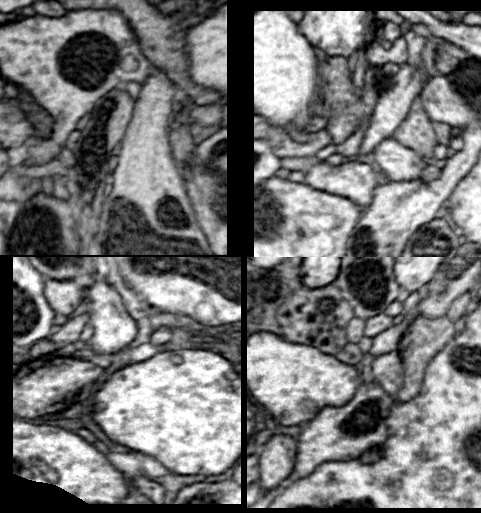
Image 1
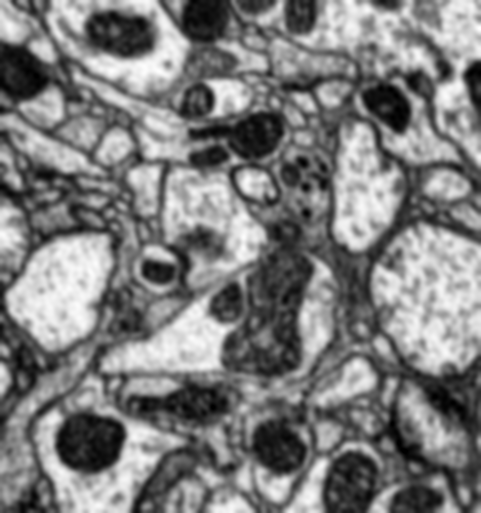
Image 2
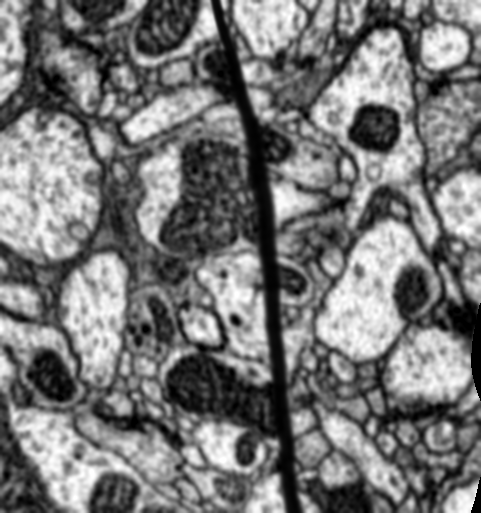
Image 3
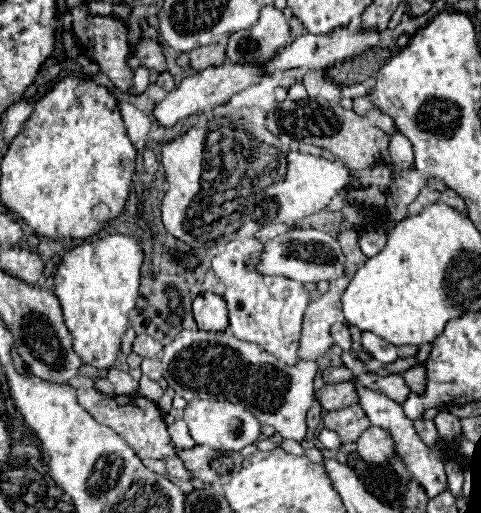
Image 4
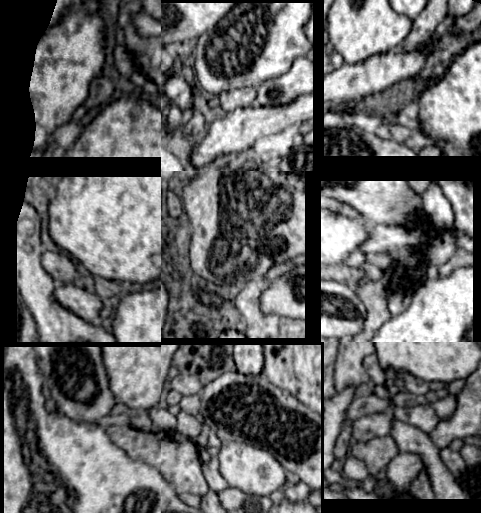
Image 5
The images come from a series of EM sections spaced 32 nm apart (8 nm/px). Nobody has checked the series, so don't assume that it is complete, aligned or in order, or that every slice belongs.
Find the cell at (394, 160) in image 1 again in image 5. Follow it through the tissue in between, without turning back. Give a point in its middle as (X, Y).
(379, 424)

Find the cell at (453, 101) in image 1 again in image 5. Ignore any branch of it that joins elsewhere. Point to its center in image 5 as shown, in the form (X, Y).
(403, 467)

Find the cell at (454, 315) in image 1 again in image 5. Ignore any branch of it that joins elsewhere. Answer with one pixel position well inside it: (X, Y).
(210, 504)

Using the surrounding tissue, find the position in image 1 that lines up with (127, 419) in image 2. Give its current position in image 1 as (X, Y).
(97, 95)

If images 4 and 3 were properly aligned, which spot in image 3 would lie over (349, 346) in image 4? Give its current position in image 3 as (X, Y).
(317, 371)

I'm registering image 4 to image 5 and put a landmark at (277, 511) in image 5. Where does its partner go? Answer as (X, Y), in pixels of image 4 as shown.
(251, 464)

